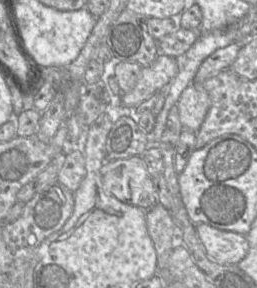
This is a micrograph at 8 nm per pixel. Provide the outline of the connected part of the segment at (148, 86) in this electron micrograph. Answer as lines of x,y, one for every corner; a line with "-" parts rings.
159,53
152,64
142,67
135,87
121,95
122,104
128,108
134,108
154,93
163,92
177,73
177,59

